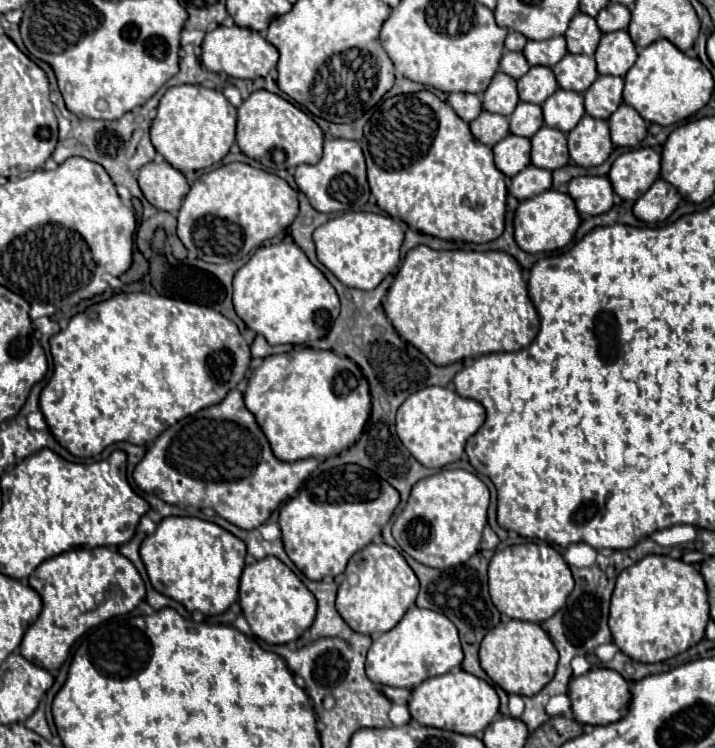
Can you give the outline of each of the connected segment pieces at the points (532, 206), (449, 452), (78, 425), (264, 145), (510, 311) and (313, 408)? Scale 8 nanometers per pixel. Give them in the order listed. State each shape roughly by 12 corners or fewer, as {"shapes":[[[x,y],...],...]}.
{"shapes":[[[548,189],[518,205],[514,237],[526,253],[572,241],[580,215]],[[426,387],[398,409],[396,433],[426,467],[462,457],[484,407]],[[118,293],[50,337],[50,433],[88,459],[218,405],[212,307]],[[270,91],[238,107],[236,141],[264,167],[322,159],[324,133]],[[408,251],[384,303],[434,365],[528,347],[502,251]],[[266,357],[244,401],[282,461],[358,441],[370,389],[348,357]]]}

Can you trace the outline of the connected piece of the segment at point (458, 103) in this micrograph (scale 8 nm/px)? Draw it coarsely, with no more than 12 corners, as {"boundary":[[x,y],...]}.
{"boundary":[[452,93],[448,103],[466,123],[482,113],[474,93]]}

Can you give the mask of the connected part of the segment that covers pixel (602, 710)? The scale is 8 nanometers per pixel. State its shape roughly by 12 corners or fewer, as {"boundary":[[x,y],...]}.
{"boundary":[[598,667],[570,681],[576,721],[608,725],[628,713],[630,683]]}

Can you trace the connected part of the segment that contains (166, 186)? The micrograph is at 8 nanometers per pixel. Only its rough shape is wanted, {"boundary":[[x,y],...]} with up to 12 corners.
{"boundary":[[146,163],[138,185],[162,211],[176,213],[186,177],[170,163]]}

